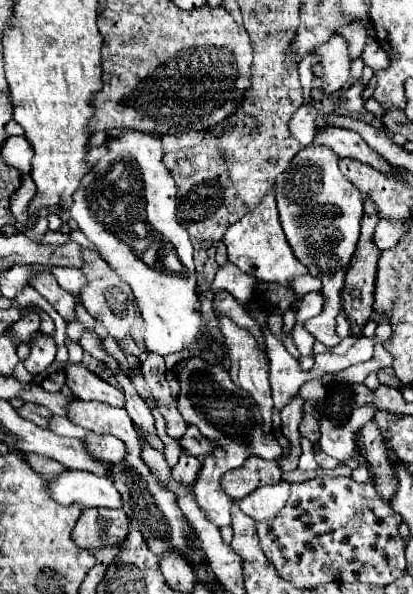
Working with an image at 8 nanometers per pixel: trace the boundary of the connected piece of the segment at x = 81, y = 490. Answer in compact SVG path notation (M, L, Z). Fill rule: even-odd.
M67 470L51 478L49 494L61 504L77 502L81 508L121 508L119 490L115 490L115 484L109 478L79 470Z

